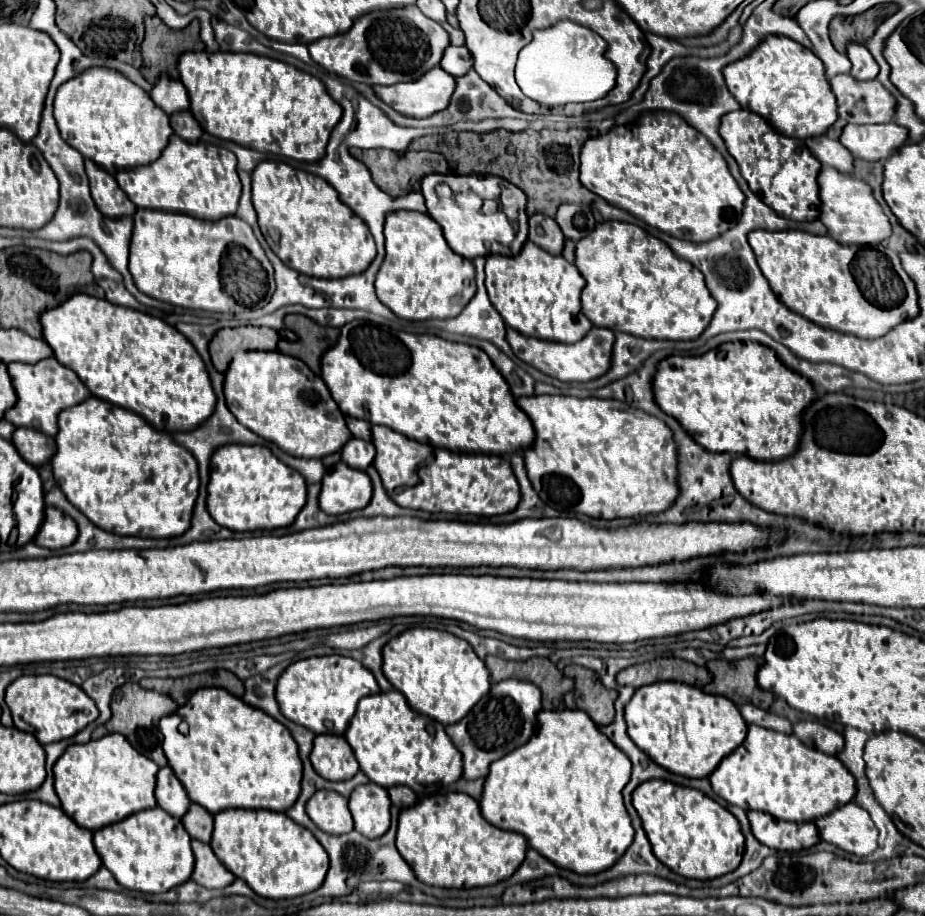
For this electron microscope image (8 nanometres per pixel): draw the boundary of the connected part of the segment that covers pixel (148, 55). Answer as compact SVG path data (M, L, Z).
M147 17L145 39L141 43L141 75L149 83L155 83L161 75L179 79L177 59L181 53L193 49L205 49L203 41L199 39L199 21L193 21L181 31L173 31L159 17Z

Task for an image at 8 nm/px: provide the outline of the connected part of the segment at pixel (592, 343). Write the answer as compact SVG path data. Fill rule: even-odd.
M593 327L581 341L567 345L567 343L553 343L553 341L543 341L543 339L535 339L535 337L527 337L515 329L507 329L507 341L513 349L513 353L533 365L535 369L539 369L541 373L555 377L559 381L571 383L571 381L593 381L601 375L605 375L611 367L611 351L613 351L613 343L615 343L615 333L611 329L601 329L601 327Z

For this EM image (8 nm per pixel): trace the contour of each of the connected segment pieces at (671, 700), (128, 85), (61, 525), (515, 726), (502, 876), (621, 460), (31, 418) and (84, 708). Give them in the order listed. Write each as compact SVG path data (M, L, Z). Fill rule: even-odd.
M657 681L653 685L639 687L625 707L625 719L627 719L627 733L639 745L641 751L645 751L657 765L665 767L667 771L691 779L711 775L717 763L731 751L735 751L747 735L747 723L731 699L723 695L709 695L703 693L701 689L677 681Z
M91 67L59 87L55 97L55 121L61 137L71 147L111 175L121 169L153 163L173 135L169 117L151 101L149 93L119 71L107 67Z
M47 507L45 521L39 529L39 535L35 537L35 543L47 549L63 549L69 547L77 535L77 523L67 513L57 507Z
M503 679L503 681L495 683L491 687L491 691L461 721L445 727L447 735L451 737L451 741L455 743L459 753L463 755L463 777L465 779L487 777L489 765L493 761L497 761L497 759L505 757L507 753L511 753L513 749L525 745L531 739L533 731L535 731L535 723L537 723L537 713L539 711L541 711L541 691L533 683L519 681L519 679Z
M445 793L421 797L417 805L401 811L397 849L421 883L471 889L509 879L525 859L527 839L515 831L503 831L487 823L479 811L479 803L467 793Z
M531 395L531 397L523 397L517 401L519 407L529 415L529 419L533 421L535 427L535 443L531 449L527 449L523 453L525 463L527 463L527 475L529 481L533 483L533 489L539 493L539 497L553 509L557 511L569 511L573 515L587 515L587 517L595 517L595 519L625 519L625 517L643 517L643 515L651 515L651 513L661 513L667 511L675 499L679 497L679 471L677 471L677 443L673 439L673 431L661 421L655 419L653 415L647 415L639 409L633 409L627 403L615 401L615 399L597 399L597 397L587 397L587 399L579 399L579 397L559 397L559 395Z
M55 357L43 359L35 365L23 365L23 363L11 363L9 365L9 375L13 379L15 391L17 391L17 403L13 409L5 413L5 419L13 423L15 427L27 427L27 429L37 429L49 437L55 437L59 427L57 427L57 415L73 405L79 405L89 397L87 387L79 381L79 377L63 367Z
M23 675L17 677L5 695L5 703L11 709L11 717L17 729L33 733L41 745L69 739L99 717L99 709L85 691L71 681L55 675Z

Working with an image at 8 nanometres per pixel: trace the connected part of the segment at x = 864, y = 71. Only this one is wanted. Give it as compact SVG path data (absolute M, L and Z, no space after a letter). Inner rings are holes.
M849 43L847 45L847 57L849 61L853 63L851 67L851 75L855 79L875 79L877 73L879 73L879 65L877 61L873 59L873 55L867 51L865 45L859 45L859 43Z

